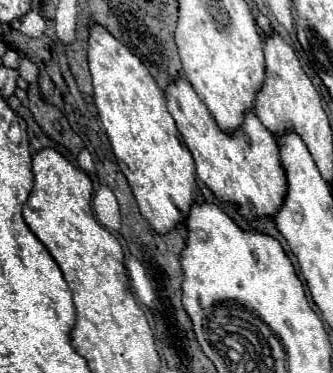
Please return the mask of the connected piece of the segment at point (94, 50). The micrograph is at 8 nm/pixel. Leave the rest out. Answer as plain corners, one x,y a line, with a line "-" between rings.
93,24
89,30
87,62
93,78
97,114
109,136
117,164
135,194
139,210
155,232
169,232
189,214
197,180
193,156
175,120
167,112
163,90
159,90
145,64
99,24

